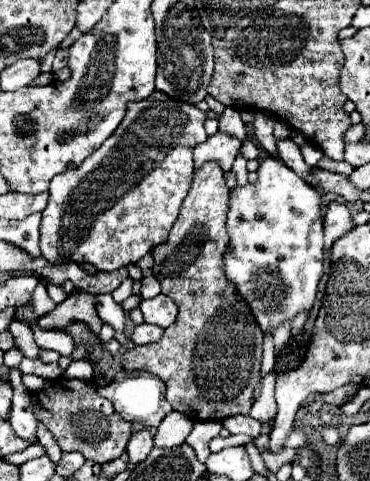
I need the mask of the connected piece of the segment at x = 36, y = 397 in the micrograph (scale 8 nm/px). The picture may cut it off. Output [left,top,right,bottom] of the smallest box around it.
[29,376,133,464]

